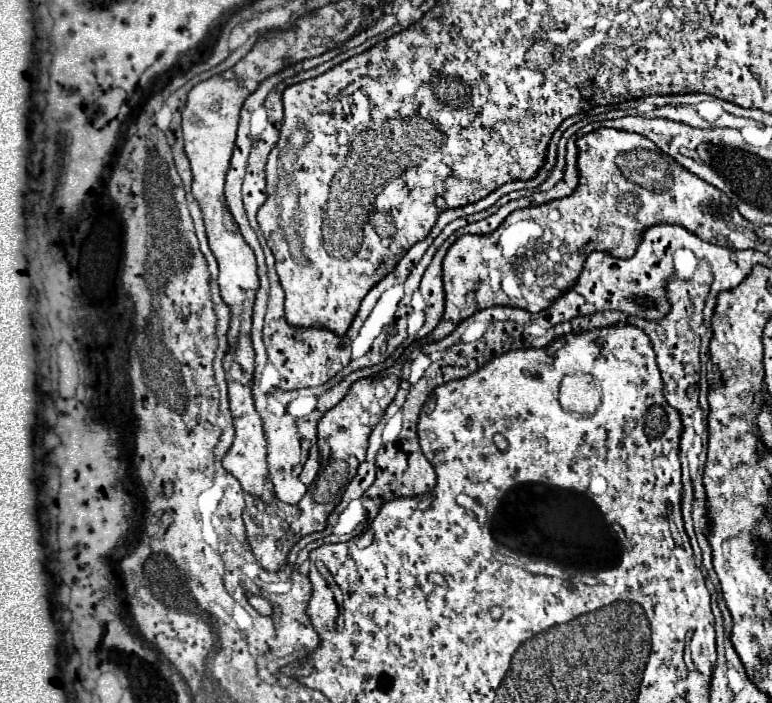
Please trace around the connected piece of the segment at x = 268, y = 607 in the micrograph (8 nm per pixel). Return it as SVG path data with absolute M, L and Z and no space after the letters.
M246 592L246 598L248 598L248 602L258 610L258 614L262 614L262 616L272 616L272 604L270 604L270 600L266 600L266 598L262 598L262 596L248 594L248 592Z

